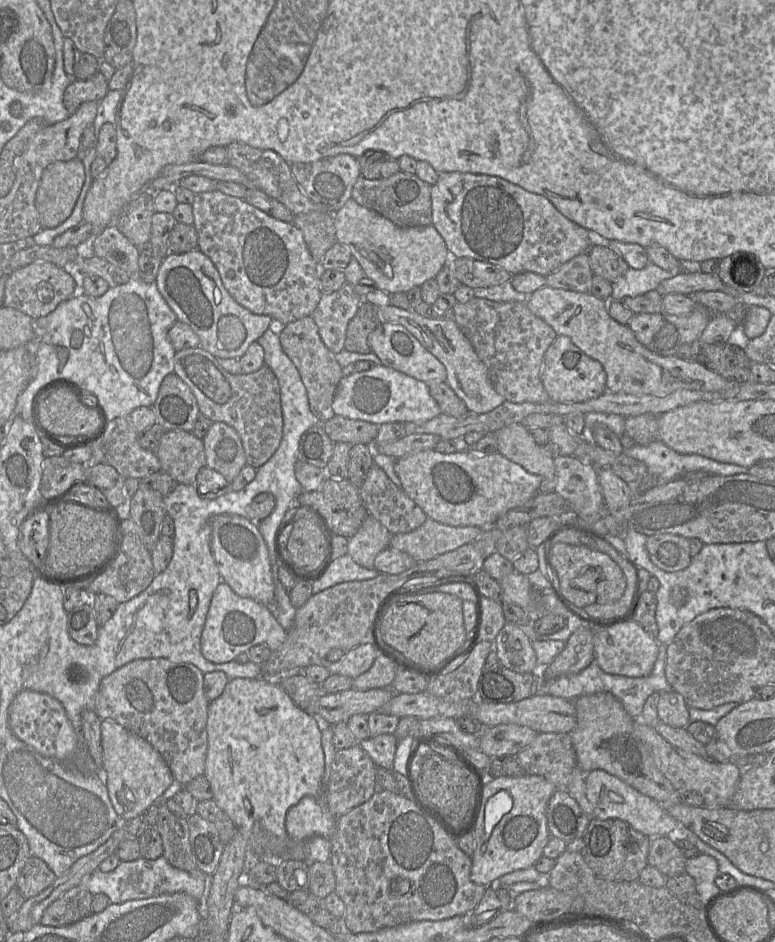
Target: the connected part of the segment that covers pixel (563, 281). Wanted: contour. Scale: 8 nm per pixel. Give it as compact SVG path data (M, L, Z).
M588 252L577 255L549 274L546 286L580 293L590 293L594 274Z

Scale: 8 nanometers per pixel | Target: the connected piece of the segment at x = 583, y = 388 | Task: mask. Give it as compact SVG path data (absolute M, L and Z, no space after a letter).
M557 336L545 352L541 380L554 403L585 402L607 390L607 375L601 363L588 357L567 336Z

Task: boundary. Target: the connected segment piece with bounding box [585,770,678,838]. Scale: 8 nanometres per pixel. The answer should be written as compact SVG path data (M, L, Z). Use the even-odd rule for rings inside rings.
M593 770L585 775L586 796L593 808L593 817L599 820L618 819L650 838L673 835L678 831L678 821L650 797L638 792L619 778L603 770Z

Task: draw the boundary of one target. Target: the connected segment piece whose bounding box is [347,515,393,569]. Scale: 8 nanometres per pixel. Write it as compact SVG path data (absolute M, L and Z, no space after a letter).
M368 515L357 533L348 539L348 555L358 565L373 569L376 556L389 547L392 535L378 520Z

